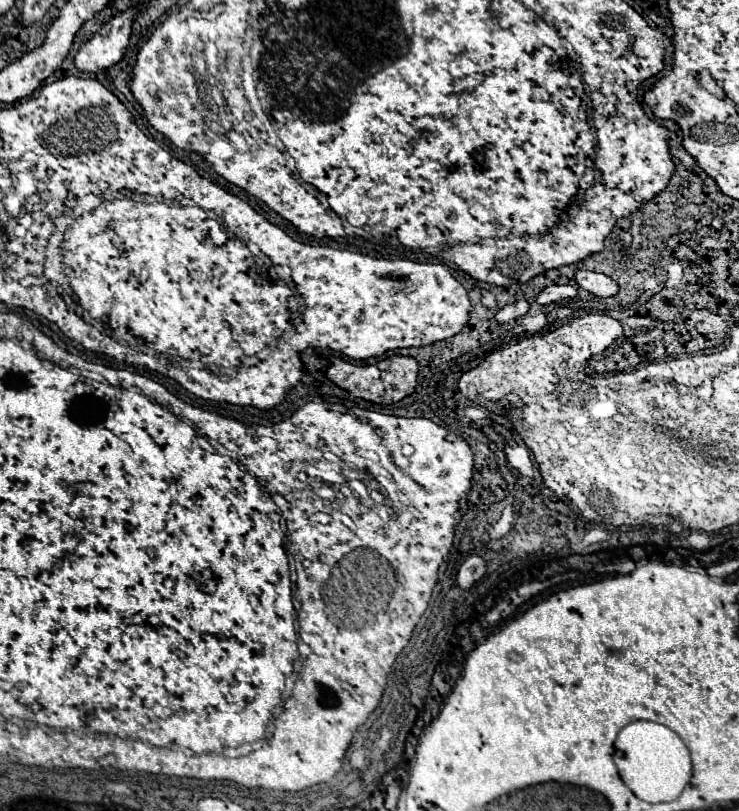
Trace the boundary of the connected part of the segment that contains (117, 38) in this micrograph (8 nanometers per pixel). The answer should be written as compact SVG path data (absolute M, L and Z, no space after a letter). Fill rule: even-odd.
M128 7L126 11L118 13L112 21L102 25L102 29L88 39L74 57L78 69L86 73L98 73L116 65L128 47L130 41L130 27L136 17L136 7Z

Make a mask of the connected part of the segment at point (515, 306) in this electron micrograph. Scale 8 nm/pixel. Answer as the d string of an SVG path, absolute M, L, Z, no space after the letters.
M520 299L520 301L516 301L516 303L510 303L510 305L502 307L502 309L496 313L496 321L498 321L498 323L514 321L514 319L518 319L518 317L526 315L526 311L528 311L528 309L530 309L530 303L528 303L528 301L524 301L524 299Z

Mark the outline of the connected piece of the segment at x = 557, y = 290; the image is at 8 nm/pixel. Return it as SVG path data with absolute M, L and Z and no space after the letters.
M548 285L546 289L540 291L540 295L536 297L536 301L540 305L548 305L548 303L556 303L560 299L568 299L568 297L574 297L578 291L576 287L572 285Z

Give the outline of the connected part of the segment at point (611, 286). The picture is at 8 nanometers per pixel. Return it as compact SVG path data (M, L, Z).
M586 269L576 271L576 283L594 293L596 297L612 297L618 293L618 283L612 277L596 271L586 271Z

